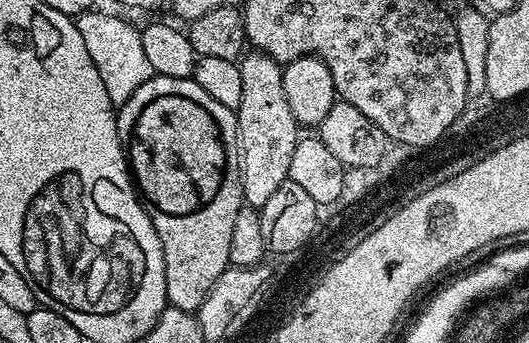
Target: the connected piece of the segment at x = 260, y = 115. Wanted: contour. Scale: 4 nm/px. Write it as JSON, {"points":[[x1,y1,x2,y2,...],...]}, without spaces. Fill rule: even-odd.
{"points":[[252,50,242,56,241,69,241,105,237,108,237,165,241,177,243,201,248,207,261,209,281,185,288,182,289,161,293,161,293,149,299,142,301,128,289,110,289,101,285,101,283,67,273,57,262,51]]}

